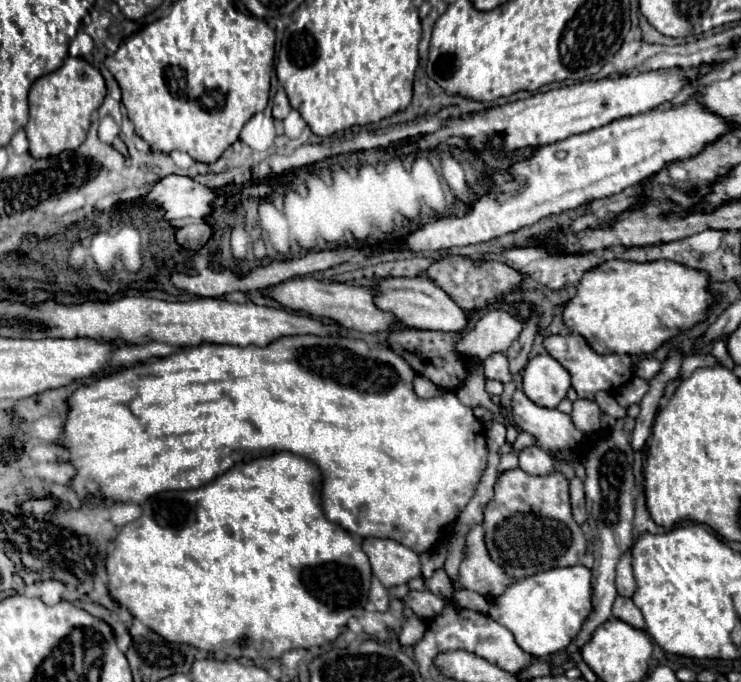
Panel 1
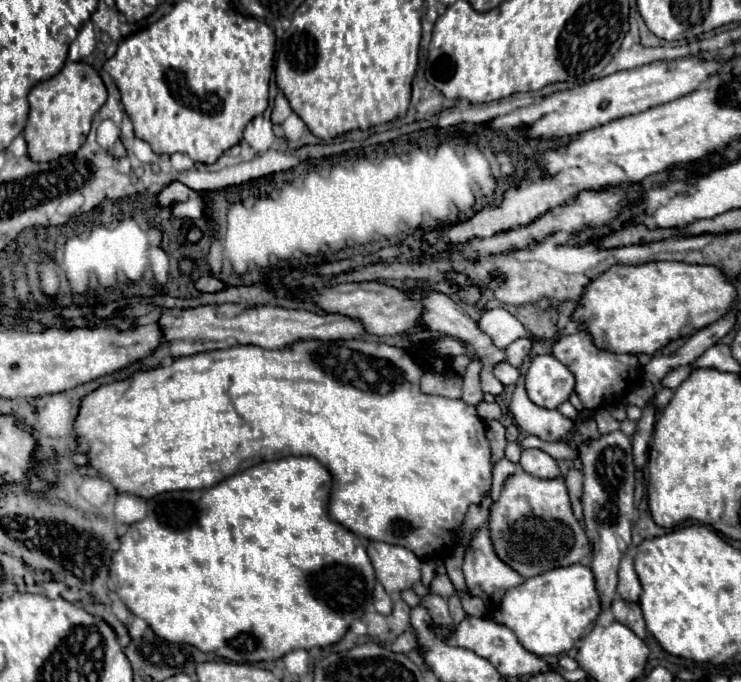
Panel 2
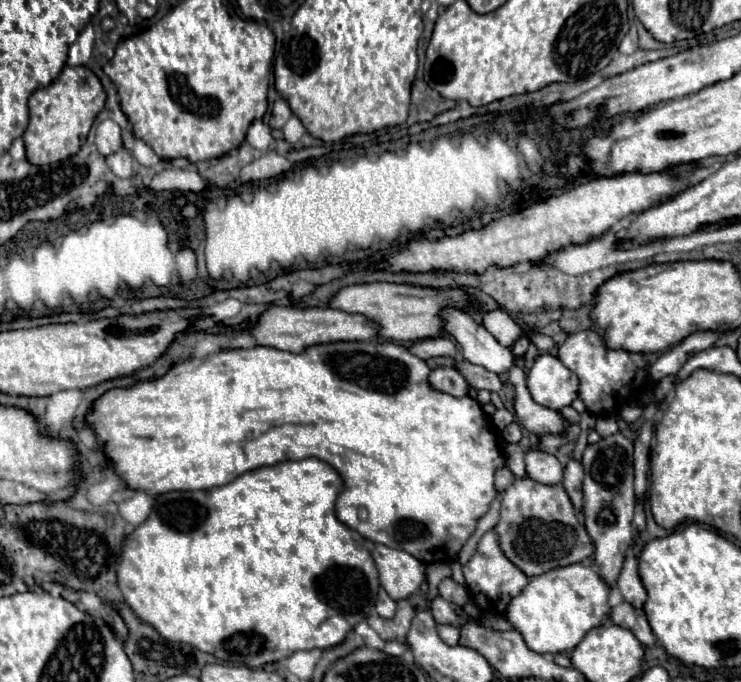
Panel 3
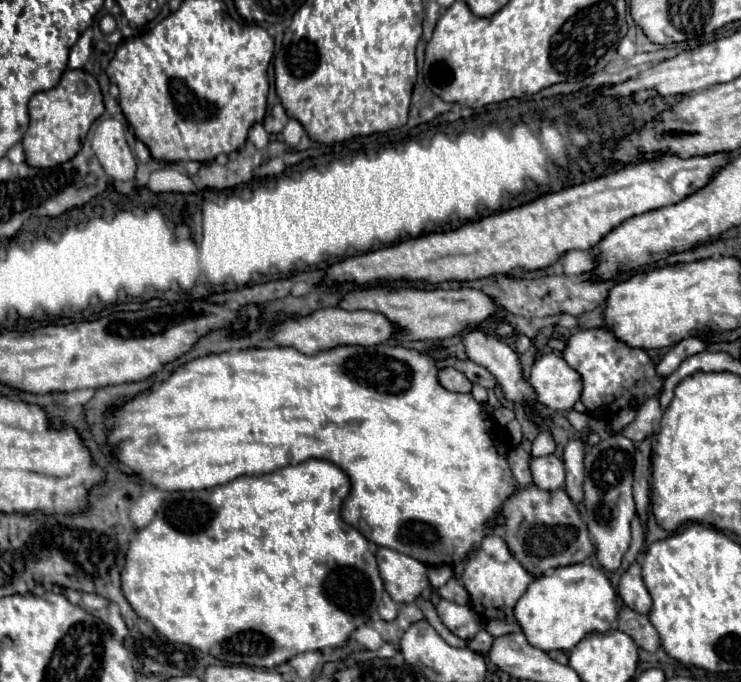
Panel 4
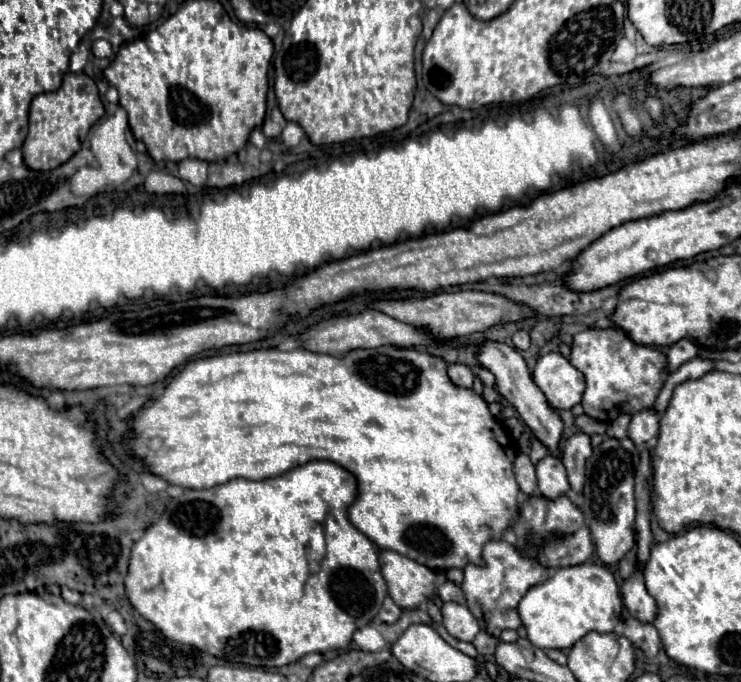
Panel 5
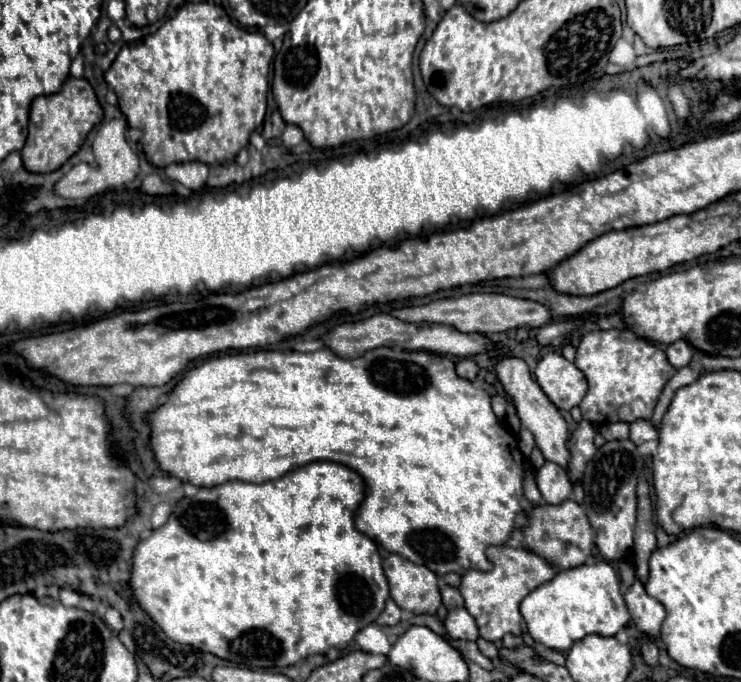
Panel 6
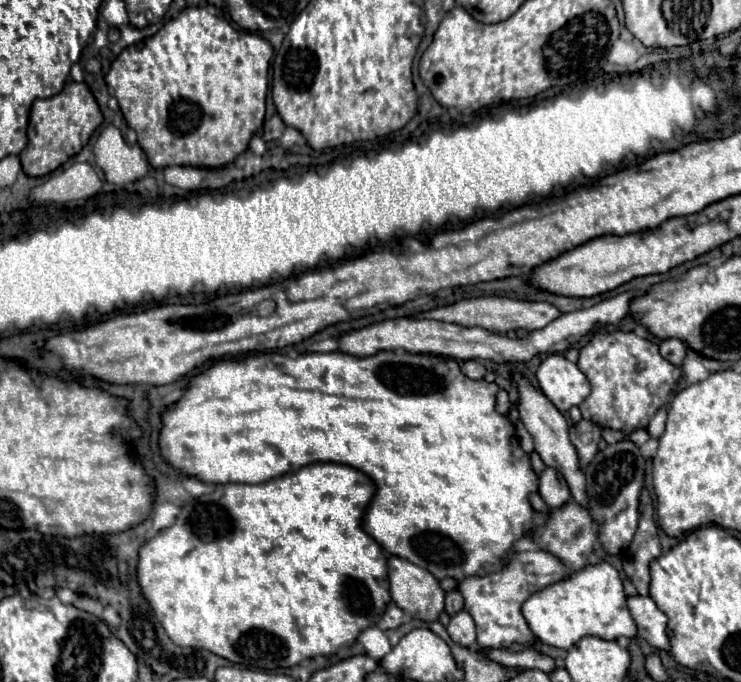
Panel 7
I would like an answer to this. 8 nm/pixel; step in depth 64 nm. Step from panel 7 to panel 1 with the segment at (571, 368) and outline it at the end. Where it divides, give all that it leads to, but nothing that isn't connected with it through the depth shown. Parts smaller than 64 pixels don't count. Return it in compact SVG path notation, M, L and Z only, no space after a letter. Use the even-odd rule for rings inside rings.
M550 354L534 356L524 368L524 394L538 406L556 408L570 388L568 370Z

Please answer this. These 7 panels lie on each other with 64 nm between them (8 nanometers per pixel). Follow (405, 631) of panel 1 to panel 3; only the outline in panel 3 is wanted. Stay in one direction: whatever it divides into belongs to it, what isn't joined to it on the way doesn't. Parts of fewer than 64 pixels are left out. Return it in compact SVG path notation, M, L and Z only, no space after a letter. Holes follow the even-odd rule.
M386 642L382 652L388 656L404 656L408 652L408 646L406 646L406 642Z

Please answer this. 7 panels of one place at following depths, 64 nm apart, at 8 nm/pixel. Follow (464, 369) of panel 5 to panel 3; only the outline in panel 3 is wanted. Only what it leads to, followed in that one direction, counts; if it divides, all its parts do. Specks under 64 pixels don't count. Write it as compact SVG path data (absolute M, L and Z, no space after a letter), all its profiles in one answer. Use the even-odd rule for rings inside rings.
M438 368L430 374L430 384L446 394L452 396L466 396L470 390L470 384L464 380L464 376L456 368Z

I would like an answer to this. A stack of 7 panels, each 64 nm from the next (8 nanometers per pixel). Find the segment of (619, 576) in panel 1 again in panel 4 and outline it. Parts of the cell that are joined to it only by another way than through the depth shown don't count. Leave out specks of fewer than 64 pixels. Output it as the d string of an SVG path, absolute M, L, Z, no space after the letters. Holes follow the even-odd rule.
M634 562L620 578L620 584L618 584L618 596L620 600L624 602L624 606L632 608L634 612L640 612L640 614L648 614L650 608L652 608L652 598L642 582L642 568L638 562Z

